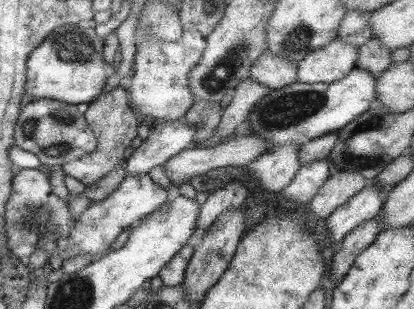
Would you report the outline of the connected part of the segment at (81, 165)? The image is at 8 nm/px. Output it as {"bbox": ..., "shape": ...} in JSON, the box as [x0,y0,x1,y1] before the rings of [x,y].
{"bbox":[62,87,139,186],"shape":[[[117,87],[108,94],[99,96],[97,100],[88,103],[84,117],[98,139],[98,145],[93,152],[62,165],[65,174],[69,174],[85,186],[89,186],[101,180],[109,170],[113,170],[115,164],[123,164],[123,150],[127,150],[127,146],[131,146],[131,140],[137,136],[137,128],[139,128],[137,115],[133,110],[129,110],[127,95],[128,92]]]}

